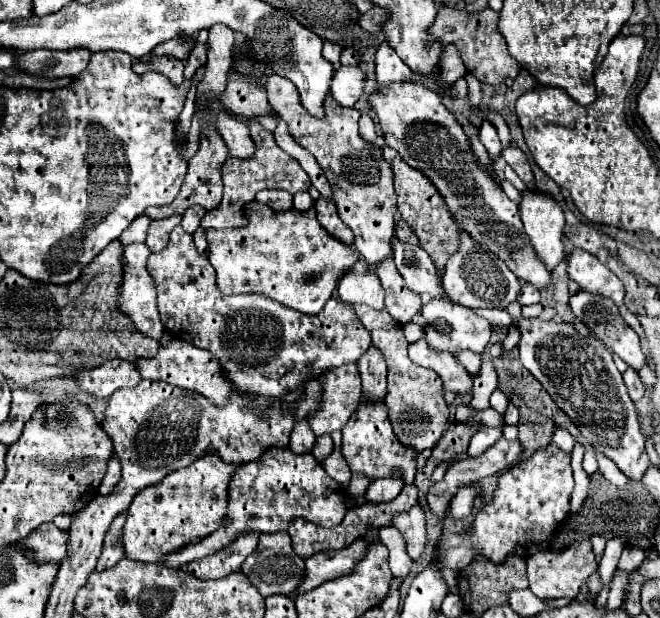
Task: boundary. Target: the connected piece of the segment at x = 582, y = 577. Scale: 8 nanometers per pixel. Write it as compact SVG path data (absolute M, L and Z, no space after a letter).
M589 540L573 542L573 544L565 546L565 548L561 548L559 552L553 552L551 548L547 548L547 550L537 552L537 554L527 558L529 588L541 600L577 598L579 588L587 582L587 578L595 572L595 568L597 568L597 560L595 560L595 554L591 550L591 542Z

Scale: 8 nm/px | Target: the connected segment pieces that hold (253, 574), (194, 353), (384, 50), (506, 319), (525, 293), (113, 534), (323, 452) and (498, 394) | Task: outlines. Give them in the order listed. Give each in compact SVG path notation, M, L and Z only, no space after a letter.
M273 532L273 534L261 534L257 550L245 558L241 570L249 578L249 582L261 592L263 598L273 594L291 596L297 592L299 584L305 578L305 560L293 552L291 538L287 532Z
M171 340L167 344L167 348L159 348L159 358L151 358L151 360L139 360L137 364L139 374L143 378L151 378L151 380L163 380L169 384L175 384L179 388L185 390L193 390L209 400L213 400L217 406L225 406L229 396L235 392L233 384L223 376L223 366L221 362L207 350L195 348L193 344L187 344L185 340Z
M383 42L375 54L375 66L377 66L377 84L379 88L387 88L395 82L409 82L413 80L413 70L397 56L393 48L389 48L387 42Z
M475 310L475 312L479 312L479 316L483 316L485 320L489 320L493 326L511 326L513 324L513 320L511 320L511 316L507 314L507 310L491 310L491 312L487 312L487 310Z
M523 284L517 296L519 304L537 304L539 302L539 288L535 288L533 284Z
M127 512L119 514L113 520L113 524L109 526L109 530L105 534L105 542L103 542L103 554L101 554L99 562L97 562L97 570L111 568L125 556L125 548L123 548L123 540L121 540L125 518L127 518Z
M321 436L321 438L317 438L317 444L315 444L315 448L313 448L313 456L315 456L317 460L325 460L331 452L333 452L333 440L331 440L331 436Z
M495 390L491 394L491 408L495 408L499 414L505 414L507 404L509 404L509 400L507 400L507 396L501 390Z

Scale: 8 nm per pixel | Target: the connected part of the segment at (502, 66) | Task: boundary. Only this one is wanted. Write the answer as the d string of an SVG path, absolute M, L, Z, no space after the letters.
M441 6L437 10L437 18L429 27L429 34L435 36L435 40L443 46L455 44L465 68L475 74L475 78L483 84L497 86L503 84L505 78L517 78L521 70L519 62L507 52L507 44L503 42L503 36L497 28L497 20L499 14L491 8L485 8L483 12L461 12L453 6Z

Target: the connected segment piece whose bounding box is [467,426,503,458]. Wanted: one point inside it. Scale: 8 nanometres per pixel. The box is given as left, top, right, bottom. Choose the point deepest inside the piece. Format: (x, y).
(486, 436)

